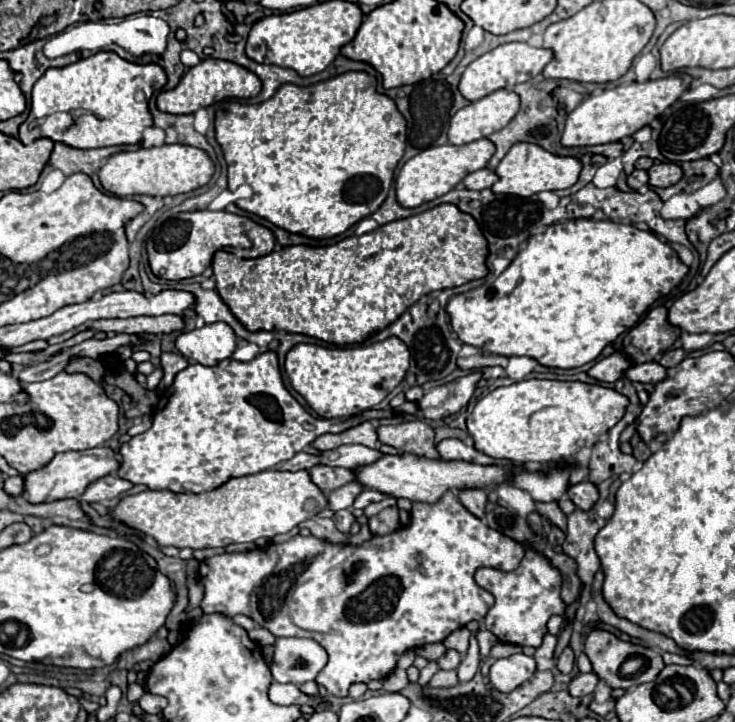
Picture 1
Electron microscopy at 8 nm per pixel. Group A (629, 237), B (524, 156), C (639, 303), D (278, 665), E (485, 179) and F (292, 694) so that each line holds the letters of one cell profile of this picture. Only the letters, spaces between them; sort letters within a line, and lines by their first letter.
A C
B
D
E
F

